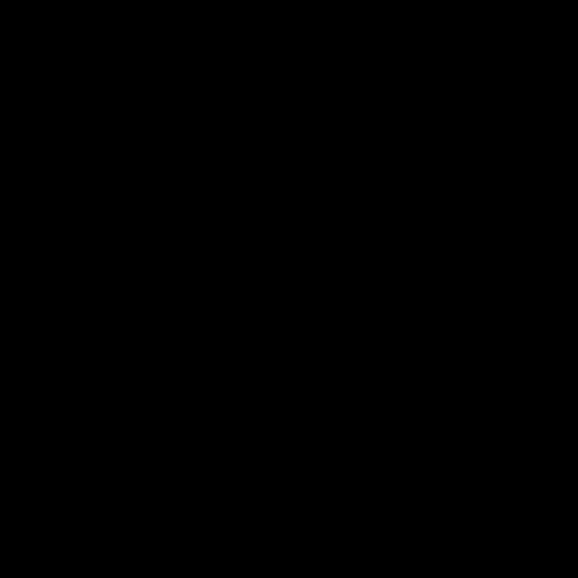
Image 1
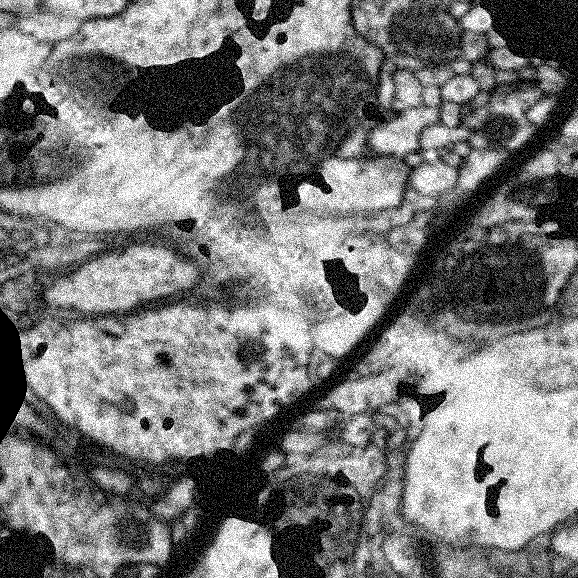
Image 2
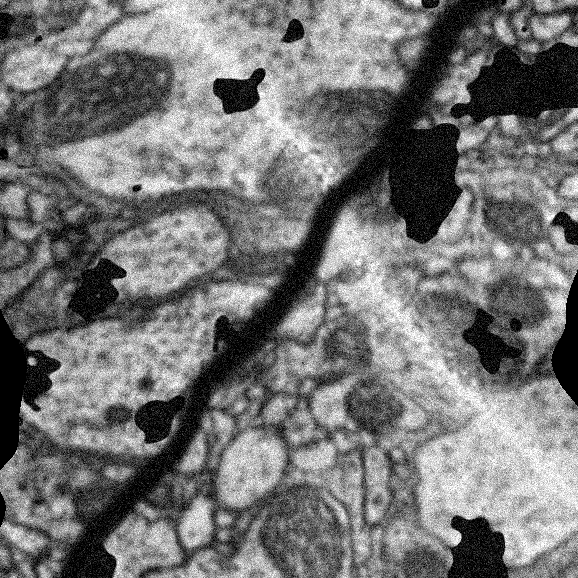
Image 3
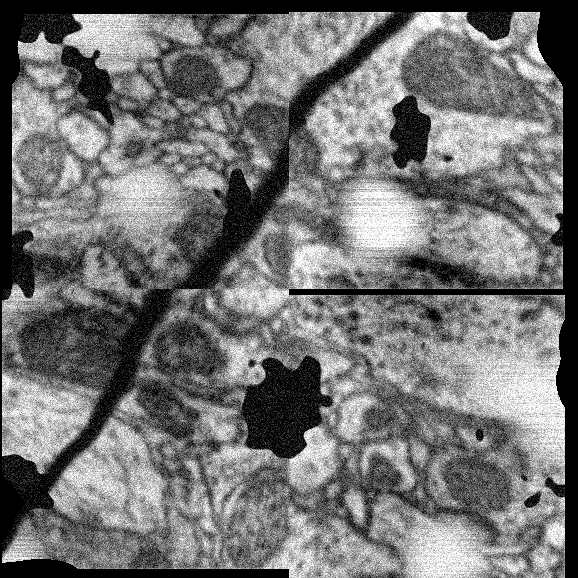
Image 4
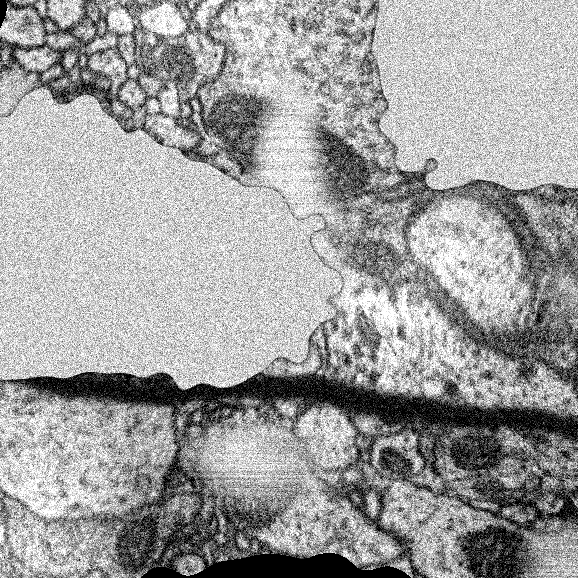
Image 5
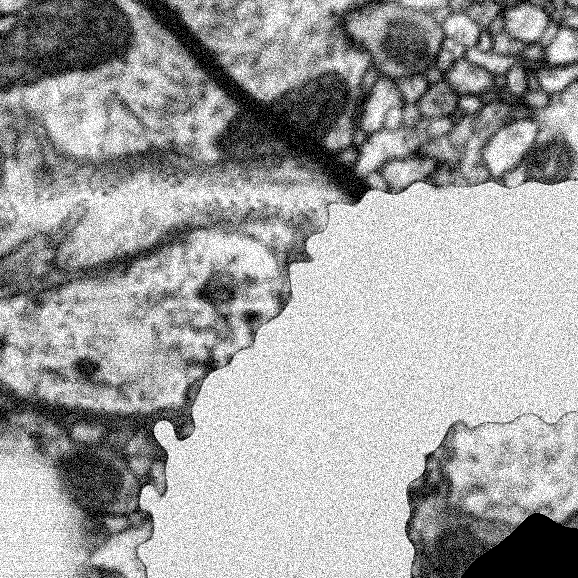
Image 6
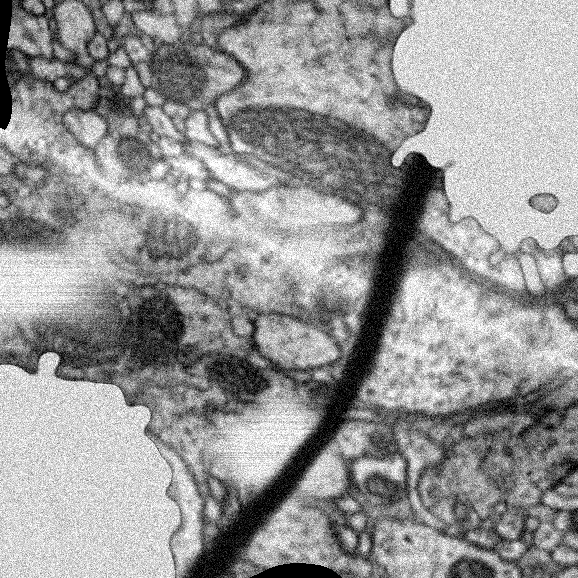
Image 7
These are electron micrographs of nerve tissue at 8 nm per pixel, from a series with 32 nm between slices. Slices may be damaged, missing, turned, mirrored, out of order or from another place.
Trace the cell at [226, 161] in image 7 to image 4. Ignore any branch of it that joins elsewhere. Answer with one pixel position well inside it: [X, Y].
[224, 148]

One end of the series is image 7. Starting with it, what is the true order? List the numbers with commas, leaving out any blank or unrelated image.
7, 2, 5, 4, 6, 3

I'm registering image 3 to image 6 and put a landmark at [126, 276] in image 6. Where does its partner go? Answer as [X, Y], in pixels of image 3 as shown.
[155, 319]

